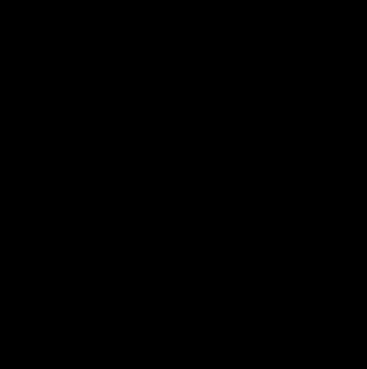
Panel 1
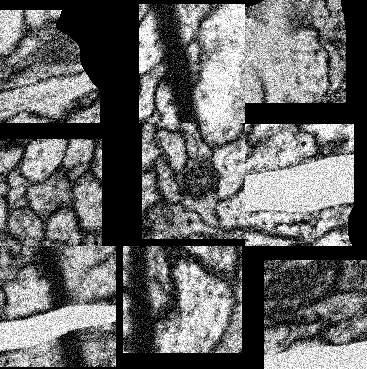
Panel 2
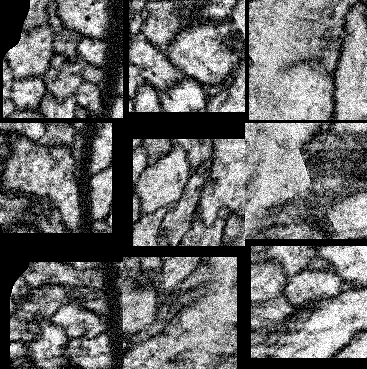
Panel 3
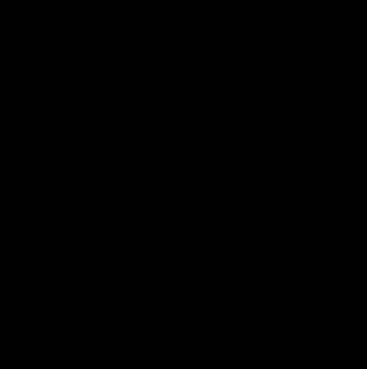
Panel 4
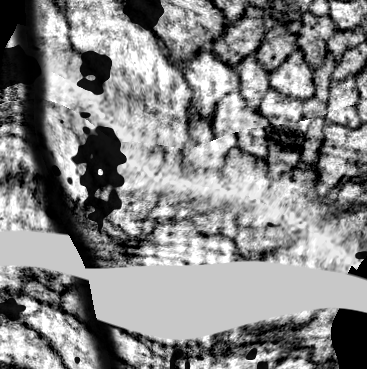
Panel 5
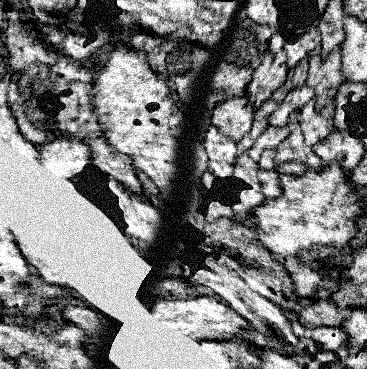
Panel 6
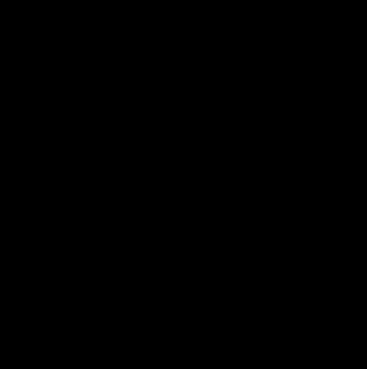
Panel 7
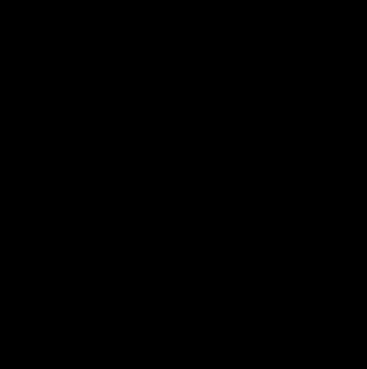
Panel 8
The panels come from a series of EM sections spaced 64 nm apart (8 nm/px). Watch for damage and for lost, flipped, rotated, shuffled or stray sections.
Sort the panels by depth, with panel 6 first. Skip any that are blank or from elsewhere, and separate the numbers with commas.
6, 3, 5, 2

